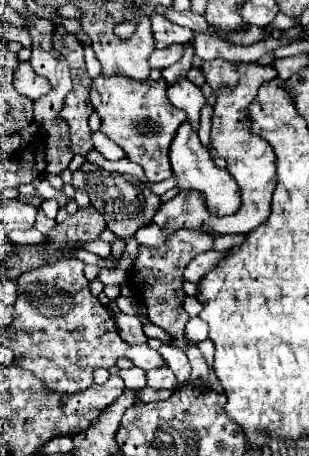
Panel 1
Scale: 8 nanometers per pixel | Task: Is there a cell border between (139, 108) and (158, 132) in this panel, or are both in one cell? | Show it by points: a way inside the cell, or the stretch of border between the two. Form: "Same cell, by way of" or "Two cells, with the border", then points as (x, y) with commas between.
Same cell, by way of (144, 124)

